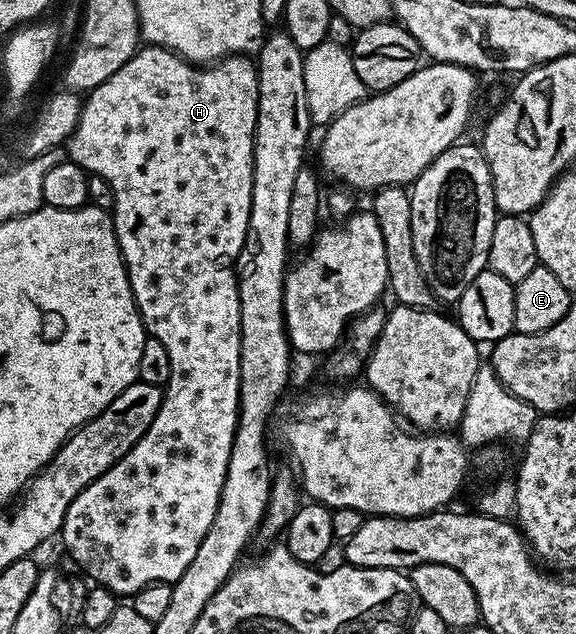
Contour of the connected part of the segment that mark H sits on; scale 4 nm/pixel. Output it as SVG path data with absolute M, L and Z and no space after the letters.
M144 46L136 51L122 67L118 70L114 70L114 74L110 74L110 78L106 78L106 82L102 82L97 88L91 89L91 91L83 97L80 120L77 123L75 131L66 141L67 159L84 169L85 172L93 176L101 176L102 178L106 178L106 182L110 182L112 193L114 194L114 202L112 203L110 215L112 224L116 227L116 237L118 238L118 246L120 247L120 253L124 259L124 265L128 268L128 277L130 278L130 286L134 294L134 302L138 306L140 317L144 319L145 333L163 346L166 353L169 355L170 362L168 382L163 385L164 401L158 410L158 414L154 418L154 422L150 422L146 434L142 434L142 438L133 446L130 450L130 454L126 454L118 462L114 462L114 466L110 466L110 470L106 470L106 474L102 474L102 478L90 482L90 486L86 486L86 490L82 490L82 494L78 494L78 498L74 498L74 502L70 502L70 510L66 510L66 518L62 522L58 533L59 539L64 539L64 548L72 555L73 562L92 579L92 582L95 582L99 587L107 588L108 591L117 598L131 598L135 596L136 593L141 592L148 584L172 584L178 578L182 578L182 574L186 574L186 566L190 566L190 562L194 562L194 554L198 554L198 546L202 542L202 538L206 538L206 530L210 530L210 522L214 522L214 514L218 510L218 498L222 494L222 482L226 482L226 466L230 462L230 450L234 442L236 423L238 422L238 414L240 413L240 299L238 298L238 282L236 281L236 259L244 245L246 230L250 222L252 163L254 162L254 130L256 129L257 114L258 78L256 77L256 66L247 55L225 56L224 59L217 60L207 66L197 66L188 63L183 56L176 55L176 53L171 52L169 48Z

